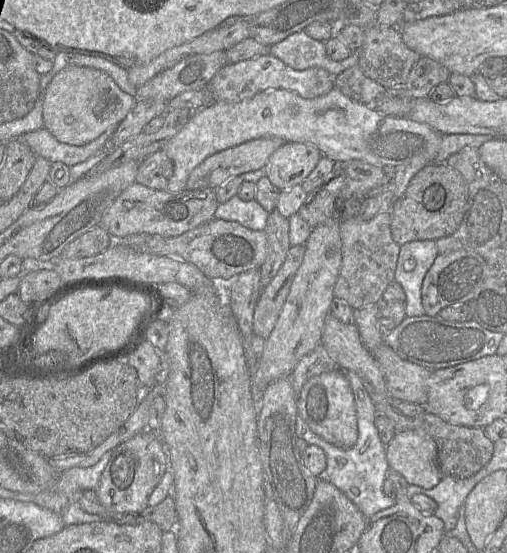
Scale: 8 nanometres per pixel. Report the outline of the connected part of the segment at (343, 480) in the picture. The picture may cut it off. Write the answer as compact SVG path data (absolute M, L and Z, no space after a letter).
M344 371L344 373L355 399L358 423L356 444L350 449L342 449L328 443L315 434L300 415L296 421L296 434L297 437L304 439L309 445L316 445L325 452L327 467L324 477L341 490L369 520L377 512L393 506L396 501L386 496L383 491L389 464L386 457L386 445L381 442L375 426L376 407L360 377L352 371Z

